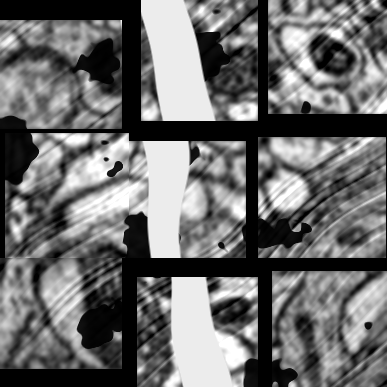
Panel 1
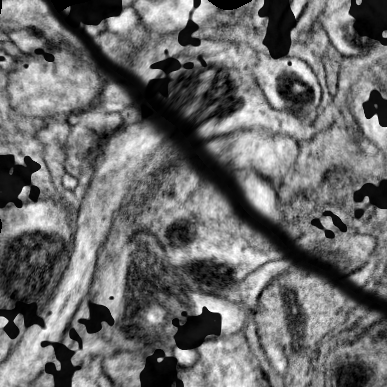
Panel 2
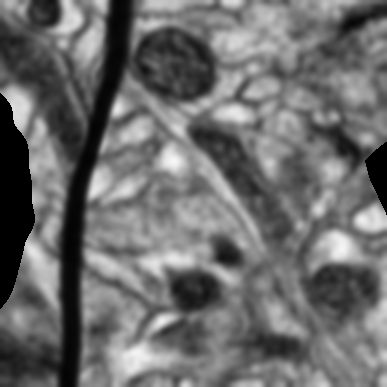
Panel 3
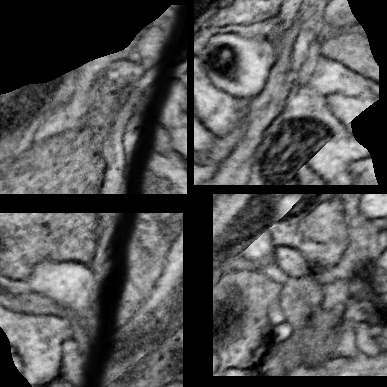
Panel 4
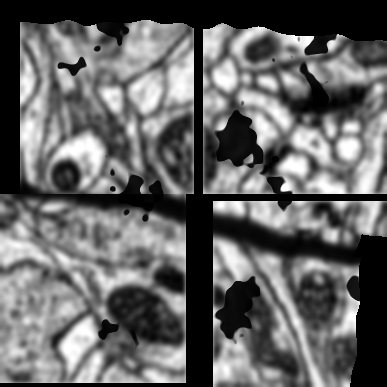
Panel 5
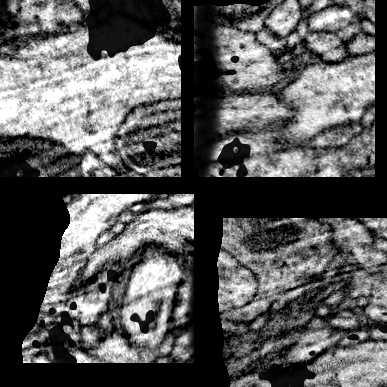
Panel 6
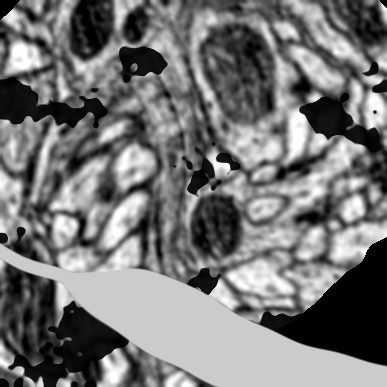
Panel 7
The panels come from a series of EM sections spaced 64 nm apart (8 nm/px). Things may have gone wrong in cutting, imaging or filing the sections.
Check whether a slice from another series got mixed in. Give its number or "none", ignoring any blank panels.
6

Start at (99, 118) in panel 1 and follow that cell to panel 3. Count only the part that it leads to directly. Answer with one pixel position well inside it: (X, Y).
(303, 97)

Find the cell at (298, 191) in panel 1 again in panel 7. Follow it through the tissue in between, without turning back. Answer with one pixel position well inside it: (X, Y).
(63, 230)

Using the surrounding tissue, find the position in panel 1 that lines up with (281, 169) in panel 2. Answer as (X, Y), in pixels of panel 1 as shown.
(323, 169)

